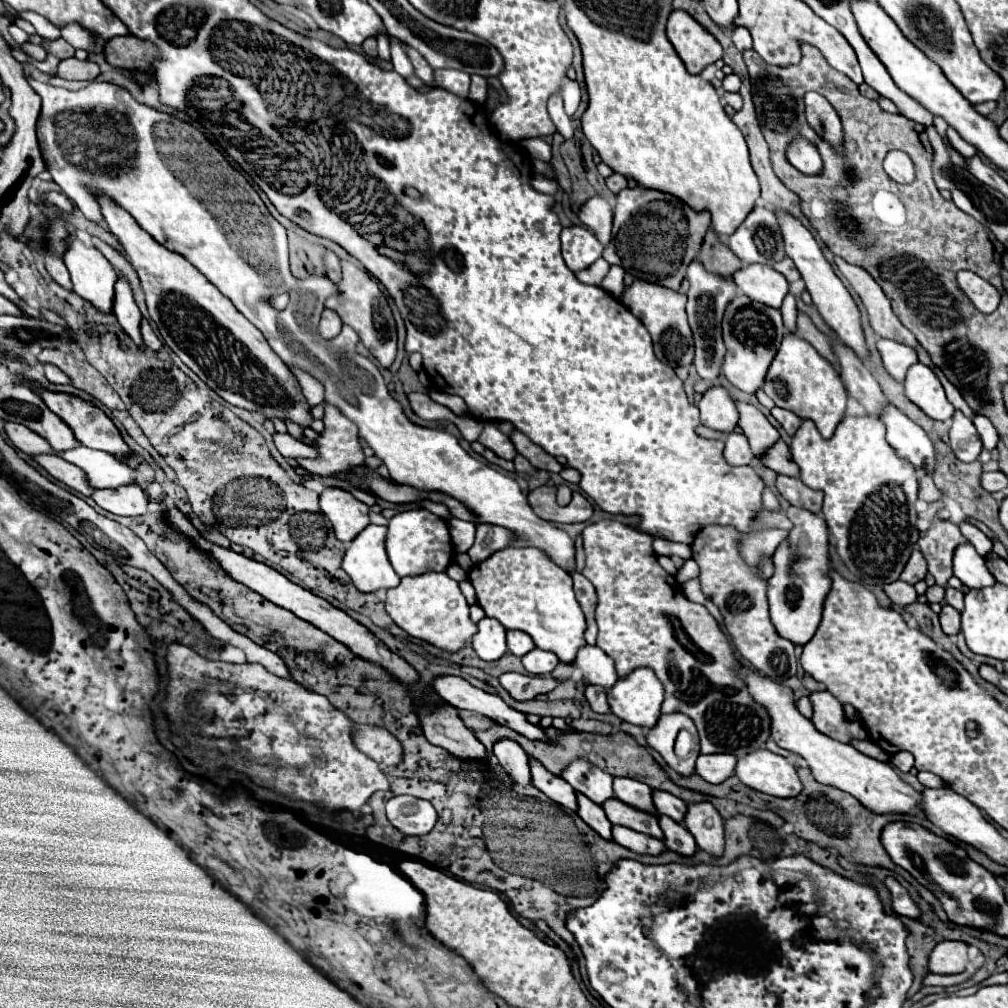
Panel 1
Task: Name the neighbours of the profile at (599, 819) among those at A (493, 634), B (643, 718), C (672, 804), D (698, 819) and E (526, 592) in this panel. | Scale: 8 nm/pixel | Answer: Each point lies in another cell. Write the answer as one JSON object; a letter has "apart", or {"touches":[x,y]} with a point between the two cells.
{"A":"apart","B":"apart","C":"apart","D":"apart","E":"apart"}

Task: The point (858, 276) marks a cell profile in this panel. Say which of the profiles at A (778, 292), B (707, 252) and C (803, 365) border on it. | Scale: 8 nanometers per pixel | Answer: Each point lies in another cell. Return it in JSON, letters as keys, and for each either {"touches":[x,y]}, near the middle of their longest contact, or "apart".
{"A":"apart","B":"apart","C":"apart"}

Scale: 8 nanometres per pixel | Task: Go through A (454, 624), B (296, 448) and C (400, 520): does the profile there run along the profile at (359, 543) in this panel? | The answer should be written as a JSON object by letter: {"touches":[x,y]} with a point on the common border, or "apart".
{"A":{"touches":[394,586]},"B":"apart","C":{"touches":[387,555]}}

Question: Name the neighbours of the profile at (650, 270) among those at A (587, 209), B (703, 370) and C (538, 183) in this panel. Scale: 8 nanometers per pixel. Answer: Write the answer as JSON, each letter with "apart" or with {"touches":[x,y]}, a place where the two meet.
{"A":{"touches":[611,224]},"B":{"touches":[688,266]},"C":"apart"}

